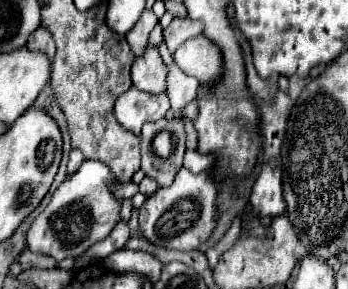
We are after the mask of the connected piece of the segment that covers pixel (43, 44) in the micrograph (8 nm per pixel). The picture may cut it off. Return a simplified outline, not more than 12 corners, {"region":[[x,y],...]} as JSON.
{"region":[[36,29],[26,45],[54,61],[54,39],[46,29]]}

